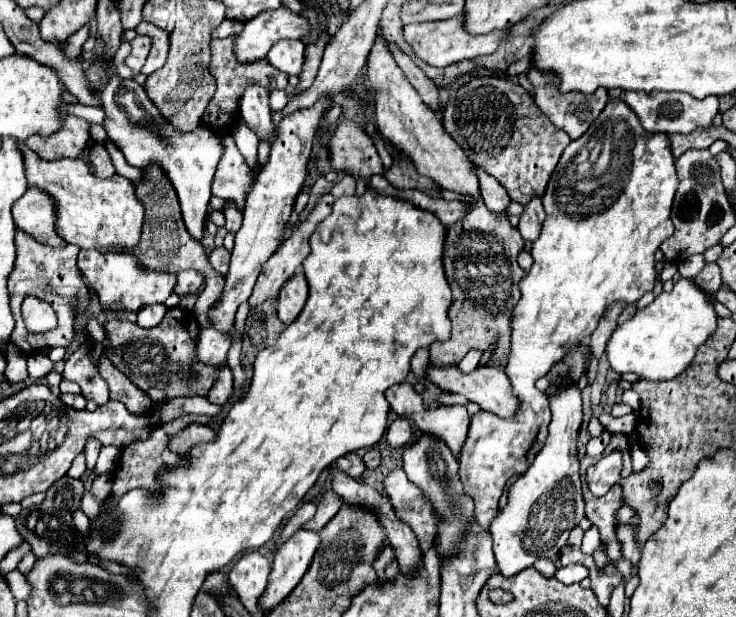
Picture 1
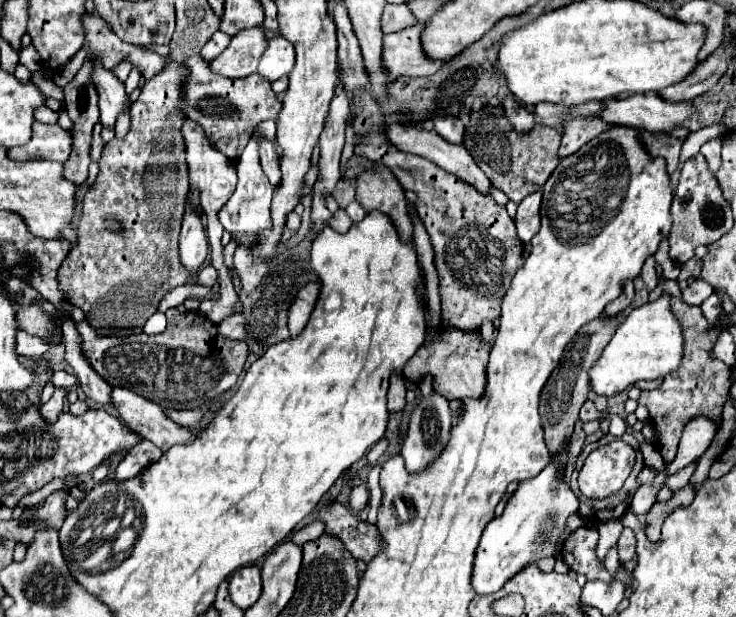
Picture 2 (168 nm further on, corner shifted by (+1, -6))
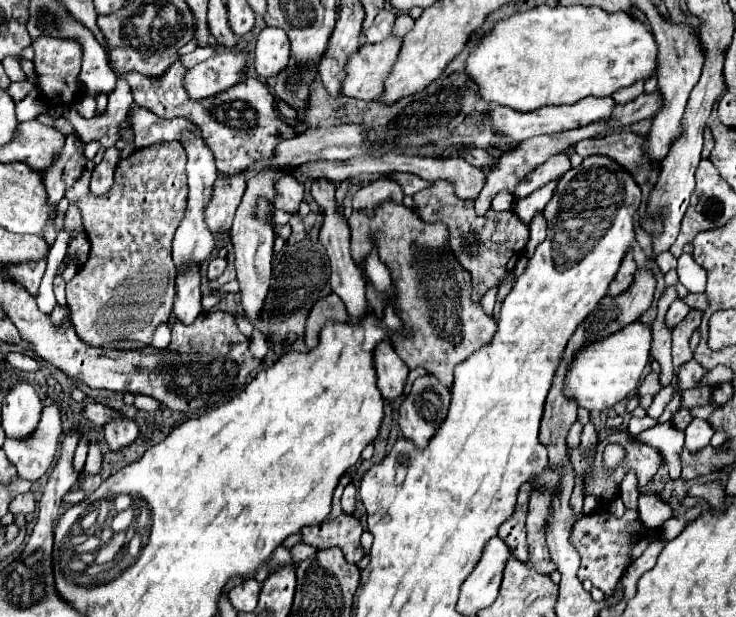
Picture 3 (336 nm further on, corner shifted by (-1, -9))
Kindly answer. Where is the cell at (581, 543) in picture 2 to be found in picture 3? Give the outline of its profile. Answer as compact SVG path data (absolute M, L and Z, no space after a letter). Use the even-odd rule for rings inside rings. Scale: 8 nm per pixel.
M596 510L592 514L582 516L574 526L574 534L570 534L570 542L574 542L582 562L578 578L590 580L598 590L604 592L606 598L614 596L616 584L626 572L628 564L634 562L646 550L646 544L650 544L656 538L656 534L660 534L660 532L638 532L638 530L646 528L640 524L640 516L636 510L626 510L622 518L614 516L608 510Z

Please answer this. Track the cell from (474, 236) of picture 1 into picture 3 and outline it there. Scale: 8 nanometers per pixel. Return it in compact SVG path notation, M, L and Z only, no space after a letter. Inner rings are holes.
M434 182L430 188L420 190L414 194L414 202L418 206L416 214L430 222L434 216L436 220L448 224L450 230L450 248L458 262L472 274L474 278L474 300L480 300L482 294L500 284L508 272L514 268L516 260L522 256L526 242L528 242L528 226L514 214L514 212L494 212L488 210L486 216L474 214L472 200L460 200L454 194L454 186L450 182Z

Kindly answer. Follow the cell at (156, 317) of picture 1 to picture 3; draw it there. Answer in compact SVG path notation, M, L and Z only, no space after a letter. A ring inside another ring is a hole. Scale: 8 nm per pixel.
M162 324L154 332L154 348L164 350L168 344L170 344L170 328L168 328L168 324Z

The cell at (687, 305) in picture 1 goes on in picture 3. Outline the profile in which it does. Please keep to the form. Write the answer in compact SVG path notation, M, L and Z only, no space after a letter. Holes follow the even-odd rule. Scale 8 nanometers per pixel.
M634 322L624 326L622 330L584 346L578 356L572 358L570 368L566 370L564 378L564 396L574 400L580 408L592 410L608 410L620 400L624 400L642 380L646 366L650 364L650 344L652 344L652 330L642 324Z

